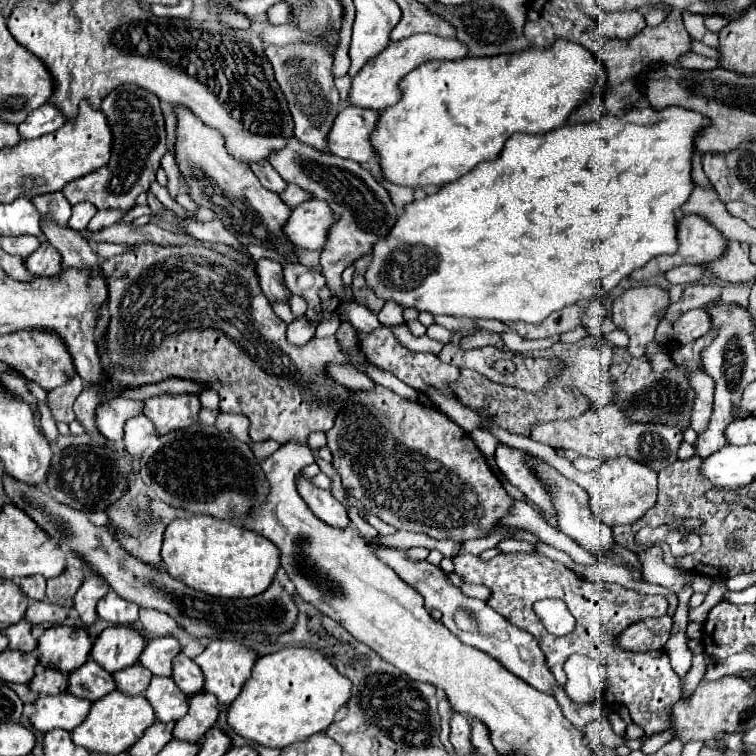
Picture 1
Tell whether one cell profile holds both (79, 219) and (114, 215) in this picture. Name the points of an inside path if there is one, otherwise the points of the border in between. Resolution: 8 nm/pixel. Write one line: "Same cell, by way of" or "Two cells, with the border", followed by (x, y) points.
Two cells, with the border (87, 229), (89, 222), (93, 219), (93, 216), (95, 216), (95, 214), (98, 211)

